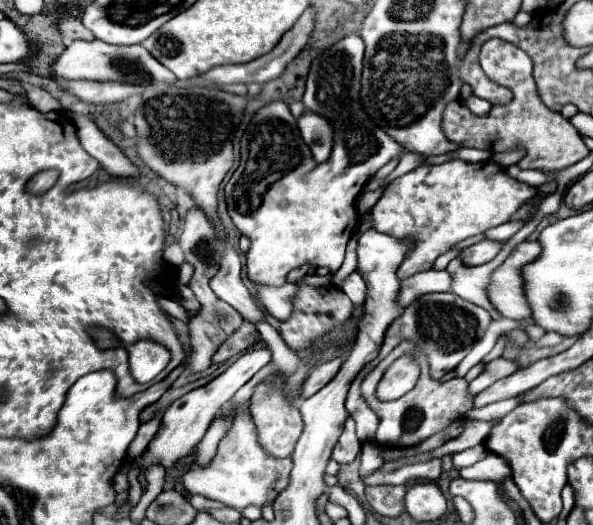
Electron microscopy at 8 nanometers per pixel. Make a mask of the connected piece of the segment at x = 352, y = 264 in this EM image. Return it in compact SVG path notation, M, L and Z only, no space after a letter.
M351 238L349 244L347 244L347 256L345 256L345 262L343 262L343 266L333 274L333 282L335 282L337 286L341 286L343 278L345 278L349 272L353 272L353 270L357 268L357 254L355 254L355 248L357 248L357 240Z

